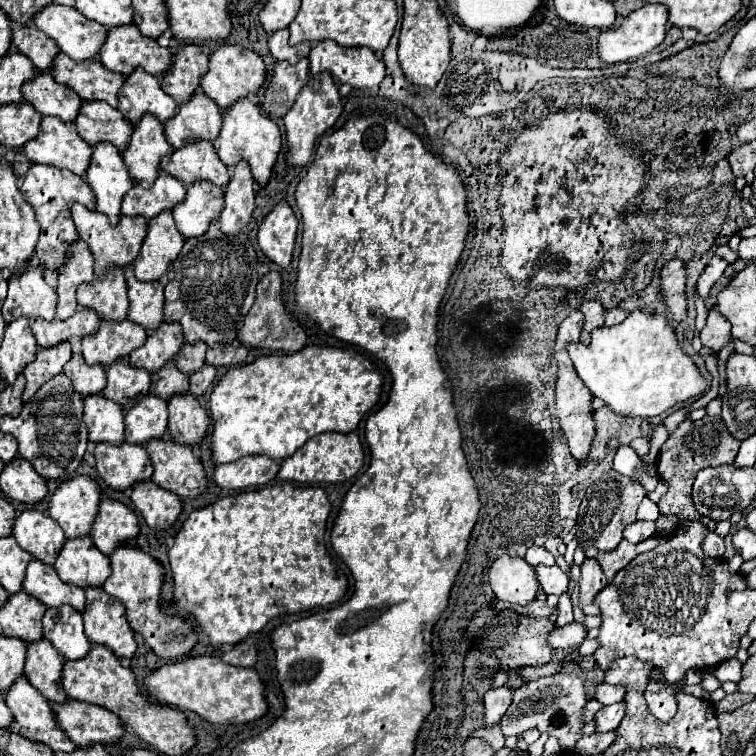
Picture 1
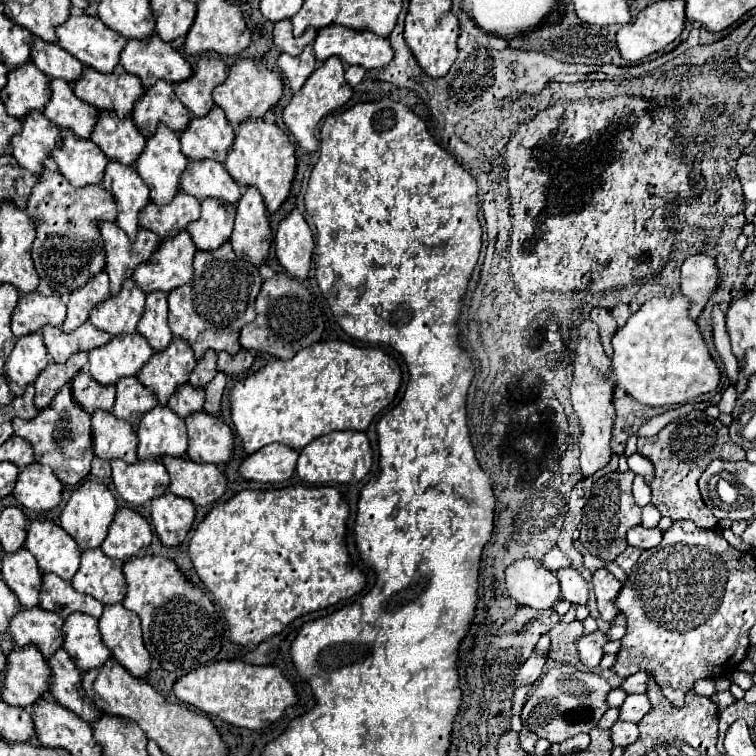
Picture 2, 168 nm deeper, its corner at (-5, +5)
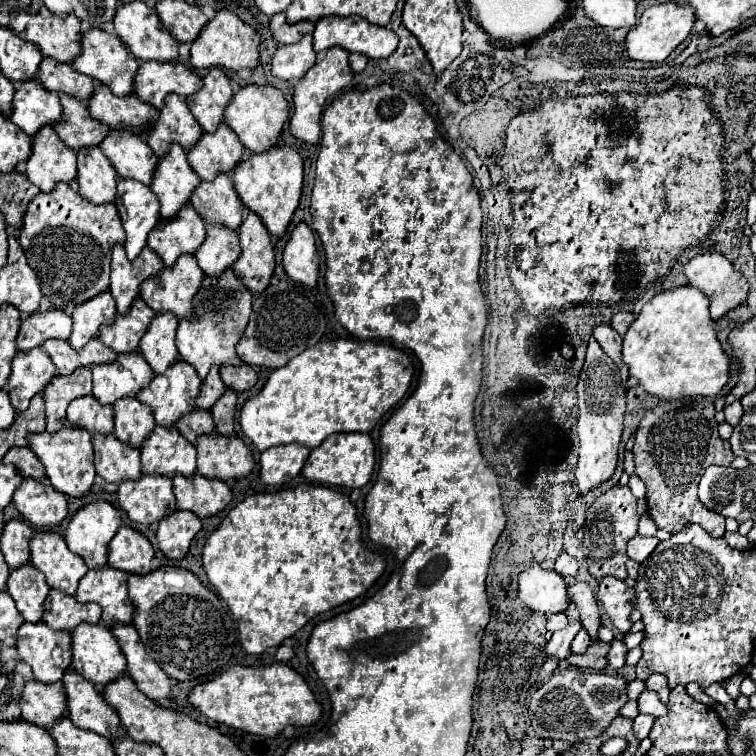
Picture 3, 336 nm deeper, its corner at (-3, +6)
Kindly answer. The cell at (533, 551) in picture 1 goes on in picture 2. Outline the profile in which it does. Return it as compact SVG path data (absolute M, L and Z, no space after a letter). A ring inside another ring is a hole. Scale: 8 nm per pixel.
M553 546L553 548L543 556L541 564L543 564L547 570L557 572L559 568L567 568L567 566L571 566L571 560L569 560L557 546Z

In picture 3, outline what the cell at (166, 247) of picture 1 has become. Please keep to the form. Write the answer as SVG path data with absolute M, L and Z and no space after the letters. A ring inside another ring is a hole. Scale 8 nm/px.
M193 255L179 257L175 267L165 267L161 275L141 285L139 297L155 313L173 313L177 319L193 317L193 297L201 287L203 273Z

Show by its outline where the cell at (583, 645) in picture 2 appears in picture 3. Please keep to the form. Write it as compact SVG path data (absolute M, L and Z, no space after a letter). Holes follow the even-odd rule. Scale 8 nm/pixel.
M615 639L615 641L611 643L611 651L609 651L609 655L607 655L607 659L609 659L609 669L613 669L613 671L621 669L621 667L625 665L627 651L629 651L629 649L625 647L625 643L623 643L621 639Z

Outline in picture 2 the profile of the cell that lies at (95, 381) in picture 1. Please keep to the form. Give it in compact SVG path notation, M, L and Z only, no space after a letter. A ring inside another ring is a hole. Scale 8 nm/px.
M79 370L79 374L71 382L73 398L83 406L85 412L93 414L97 408L111 410L115 400L115 386L99 386L95 378L91 378L85 370Z

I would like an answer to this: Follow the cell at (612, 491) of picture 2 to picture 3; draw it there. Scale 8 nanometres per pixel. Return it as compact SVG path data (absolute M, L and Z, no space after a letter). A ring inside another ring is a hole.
M613 487L607 493L603 493L587 511L587 523L585 523L585 537L583 537L583 553L587 557L589 573L591 577L599 583L601 577L617 577L617 579L627 579L627 553L625 547L629 539L637 535L637 499L631 495L629 487Z

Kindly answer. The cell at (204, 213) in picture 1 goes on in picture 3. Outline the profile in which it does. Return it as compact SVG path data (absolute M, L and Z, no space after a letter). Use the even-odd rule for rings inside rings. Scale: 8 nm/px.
M207 225L207 237L197 249L195 259L207 277L221 277L225 269L233 267L233 261L241 255L239 235L223 225Z

